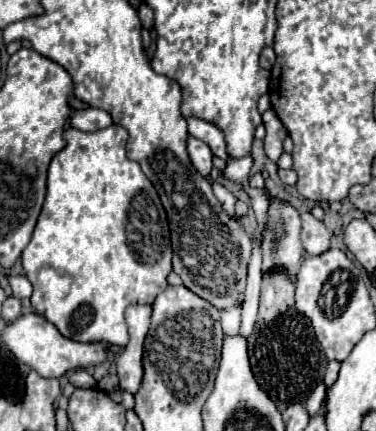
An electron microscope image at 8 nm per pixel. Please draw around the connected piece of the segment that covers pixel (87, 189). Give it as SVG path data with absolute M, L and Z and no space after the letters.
M111 125L95 133L69 127L63 139L67 145L49 165L43 211L37 219L31 243L21 255L23 271L33 285L31 305L35 313L53 323L67 339L125 347L129 339L123 319L125 307L131 303L151 305L167 287L167 275L171 273L171 241L165 209L139 163L127 157L127 131L123 127Z

